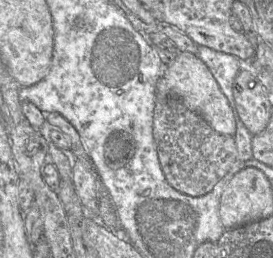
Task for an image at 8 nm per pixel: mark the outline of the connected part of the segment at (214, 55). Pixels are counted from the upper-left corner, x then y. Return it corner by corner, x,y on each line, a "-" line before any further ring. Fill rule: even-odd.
198,45
197,57
209,68
217,81
221,91
227,98
232,109
233,117
239,117
233,97
233,82
237,74
243,69
243,62
234,55
213,50
206,46

